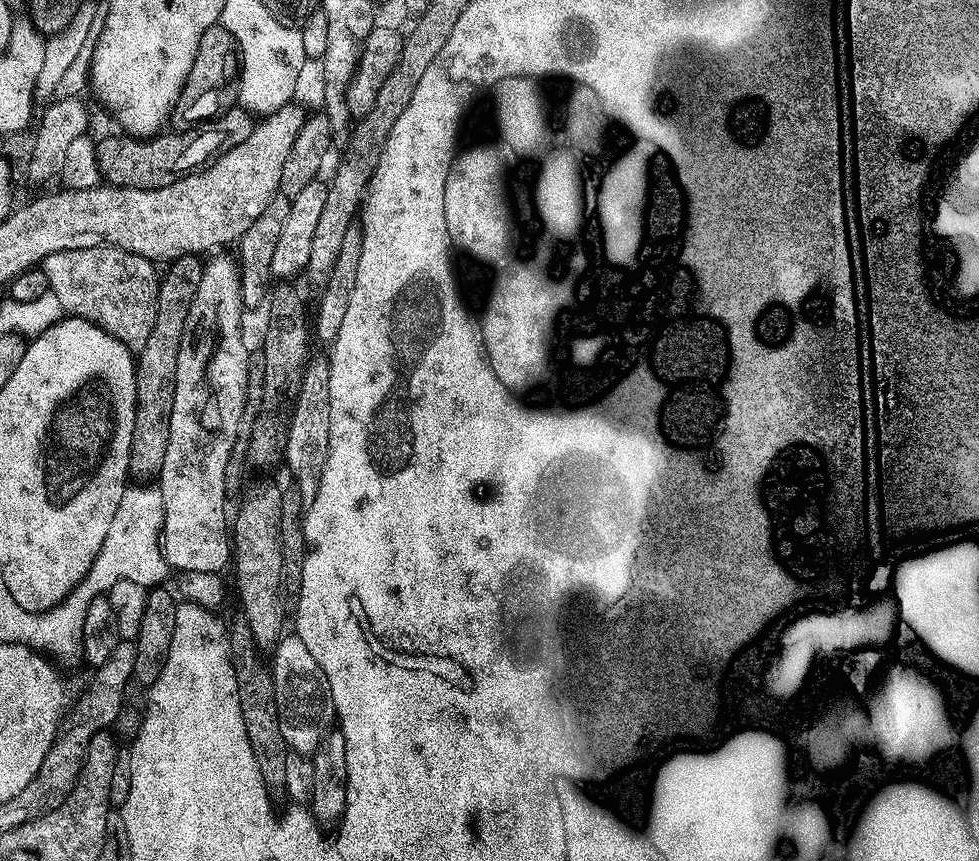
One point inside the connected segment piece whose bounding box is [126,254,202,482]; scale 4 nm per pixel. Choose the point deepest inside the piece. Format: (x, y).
(155, 363)

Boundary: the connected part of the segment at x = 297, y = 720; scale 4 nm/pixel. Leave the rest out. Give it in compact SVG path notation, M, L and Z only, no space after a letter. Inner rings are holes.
M281 635L272 654L270 671L278 730L282 730L282 738L291 751L312 754L330 728L328 725L328 716L330 720L328 684L324 680L318 662L314 662L314 654L310 654L310 650L306 650L300 636Z

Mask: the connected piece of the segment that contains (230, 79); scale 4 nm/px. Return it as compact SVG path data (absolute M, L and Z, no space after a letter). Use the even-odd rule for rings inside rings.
M213 26L202 34L202 42L198 46L198 54L194 58L194 66L190 66L190 74L176 99L174 109L175 119L181 120L181 125L195 126L233 107L234 96L228 87L233 87L238 76L238 51L236 41L224 27Z

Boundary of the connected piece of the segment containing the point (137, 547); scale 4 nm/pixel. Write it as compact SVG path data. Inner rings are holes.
M144 484L135 486L125 487L121 494L106 532L108 544L101 544L99 550L108 556L108 560L112 560L112 564L104 564L104 568L112 568L112 572L108 572L108 576L112 576L112 583L126 580L153 588L163 585L170 575L162 549L164 507L159 491Z

